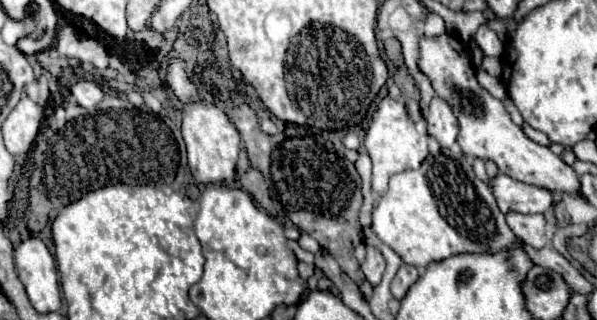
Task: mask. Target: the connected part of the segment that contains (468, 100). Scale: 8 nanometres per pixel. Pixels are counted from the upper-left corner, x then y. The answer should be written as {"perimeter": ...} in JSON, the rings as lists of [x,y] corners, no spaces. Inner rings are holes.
{"perimeter":[[[442,33],[438,37],[420,35],[420,57],[418,69],[430,79],[436,95],[452,105],[456,119],[460,121],[460,135],[458,145],[462,147],[464,155],[490,159],[498,165],[498,169],[516,179],[536,187],[546,187],[550,191],[562,191],[576,195],[580,193],[580,181],[576,171],[562,161],[562,157],[554,155],[548,147],[542,147],[528,139],[524,131],[512,123],[508,111],[504,109],[502,101],[494,99],[486,89],[482,89],[476,81],[476,69],[470,61],[470,51],[450,33]]]}

